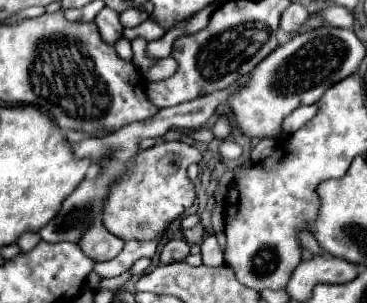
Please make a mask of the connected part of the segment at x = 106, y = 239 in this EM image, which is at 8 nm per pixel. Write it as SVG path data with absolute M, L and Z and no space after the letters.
M95 220L91 224L91 230L87 230L87 234L83 234L79 246L85 250L85 254L89 258L95 258L95 262L101 260L113 260L121 250L123 250L123 240L115 238L109 234L109 230L103 228L103 224L99 220Z

